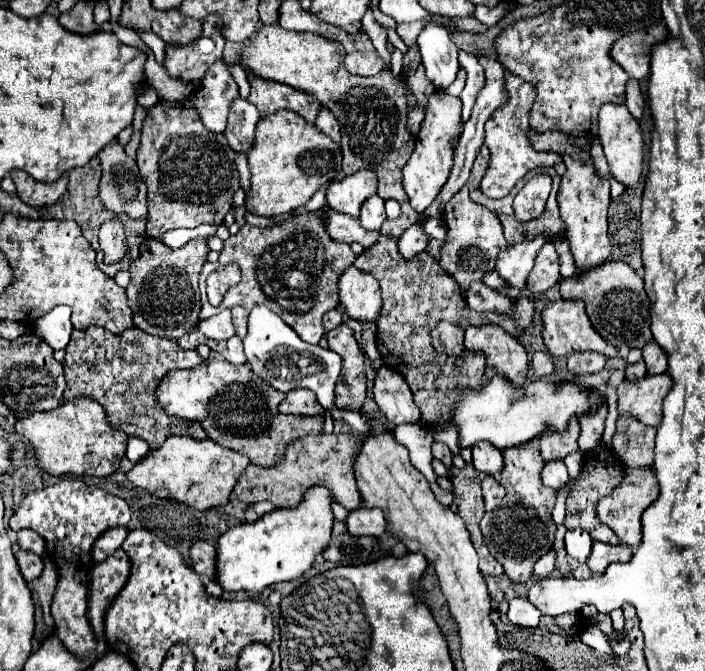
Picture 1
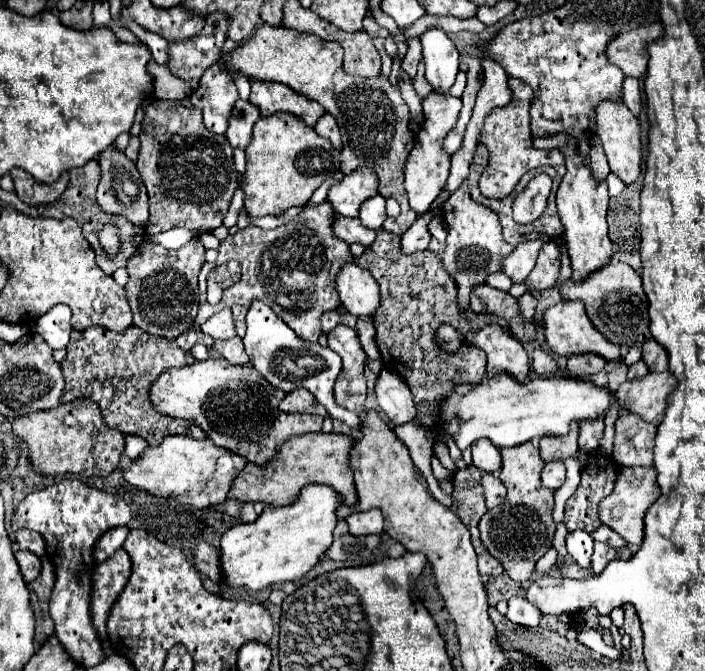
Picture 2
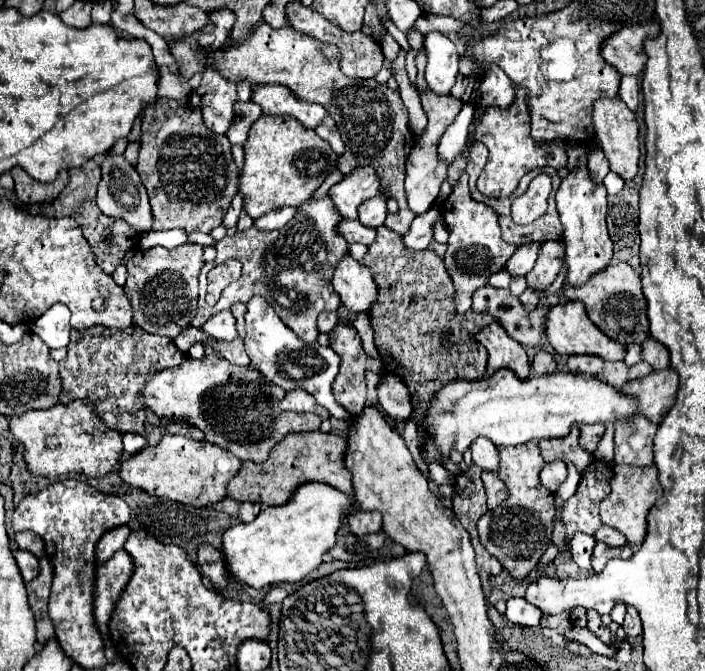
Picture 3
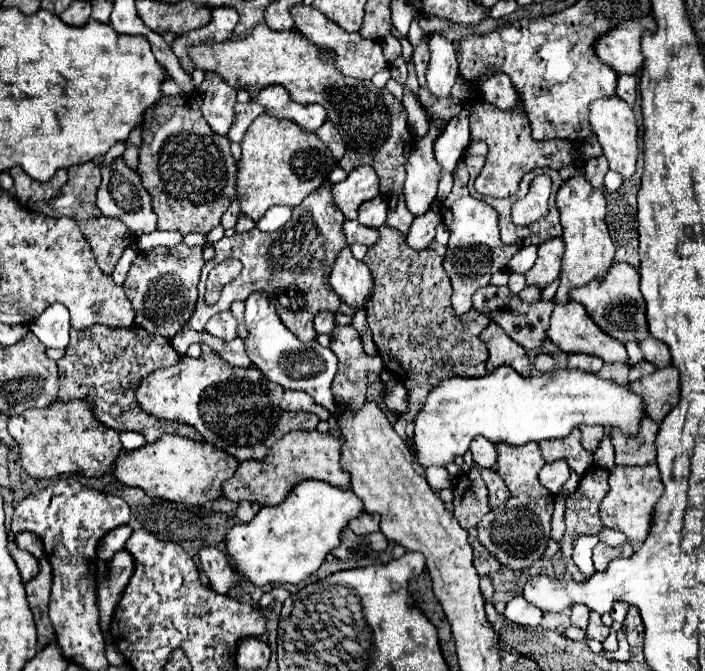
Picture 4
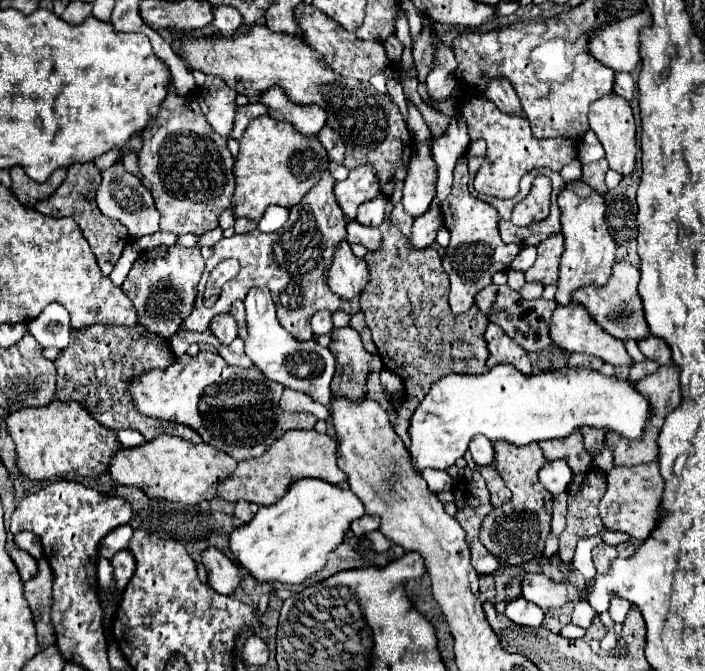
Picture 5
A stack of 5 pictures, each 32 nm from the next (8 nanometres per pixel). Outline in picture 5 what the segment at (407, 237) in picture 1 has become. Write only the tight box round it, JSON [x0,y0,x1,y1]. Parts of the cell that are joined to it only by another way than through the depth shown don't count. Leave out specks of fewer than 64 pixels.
[408,204,444,248]

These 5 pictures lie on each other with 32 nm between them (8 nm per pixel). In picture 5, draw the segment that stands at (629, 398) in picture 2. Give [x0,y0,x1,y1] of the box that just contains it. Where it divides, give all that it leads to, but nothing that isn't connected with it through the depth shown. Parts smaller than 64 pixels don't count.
[634,364,680,416]

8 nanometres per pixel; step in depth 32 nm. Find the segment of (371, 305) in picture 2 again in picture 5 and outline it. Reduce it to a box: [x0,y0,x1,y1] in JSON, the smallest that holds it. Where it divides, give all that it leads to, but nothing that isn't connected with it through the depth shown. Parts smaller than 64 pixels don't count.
[328,240,368,300]

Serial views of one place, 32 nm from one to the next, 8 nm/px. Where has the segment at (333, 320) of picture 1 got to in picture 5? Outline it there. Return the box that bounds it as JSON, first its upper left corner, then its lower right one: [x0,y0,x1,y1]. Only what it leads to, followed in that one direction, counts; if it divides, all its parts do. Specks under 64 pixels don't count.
[312,310,334,338]

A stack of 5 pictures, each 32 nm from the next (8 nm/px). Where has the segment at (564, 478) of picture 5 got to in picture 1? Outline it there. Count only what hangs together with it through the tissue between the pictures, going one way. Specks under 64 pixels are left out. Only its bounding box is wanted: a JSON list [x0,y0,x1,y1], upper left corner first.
[542,460,568,488]

